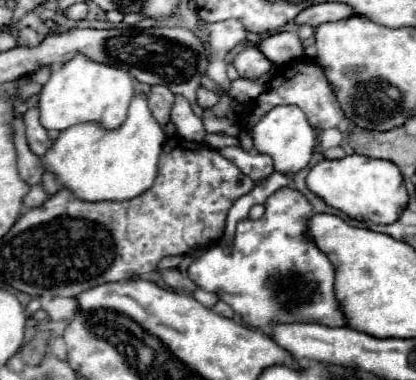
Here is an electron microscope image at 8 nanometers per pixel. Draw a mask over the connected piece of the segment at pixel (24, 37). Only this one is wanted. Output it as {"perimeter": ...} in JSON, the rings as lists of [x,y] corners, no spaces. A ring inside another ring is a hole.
{"perimeter":[[[21,29],[19,31],[19,37],[17,37],[17,41],[19,41],[19,45],[23,45],[23,47],[29,47],[29,45],[37,45],[37,41],[41,41],[41,37],[45,37],[45,35],[39,35],[37,31],[33,31],[33,29]]]}

